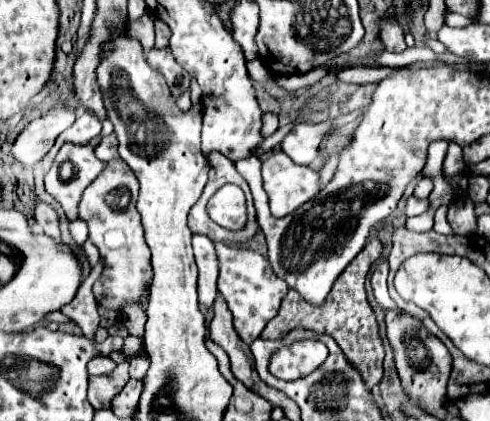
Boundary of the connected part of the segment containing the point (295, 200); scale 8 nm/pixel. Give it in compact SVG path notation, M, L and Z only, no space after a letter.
M281 149L263 159L263 183L273 217L285 217L313 199L319 189L319 173L293 163Z

